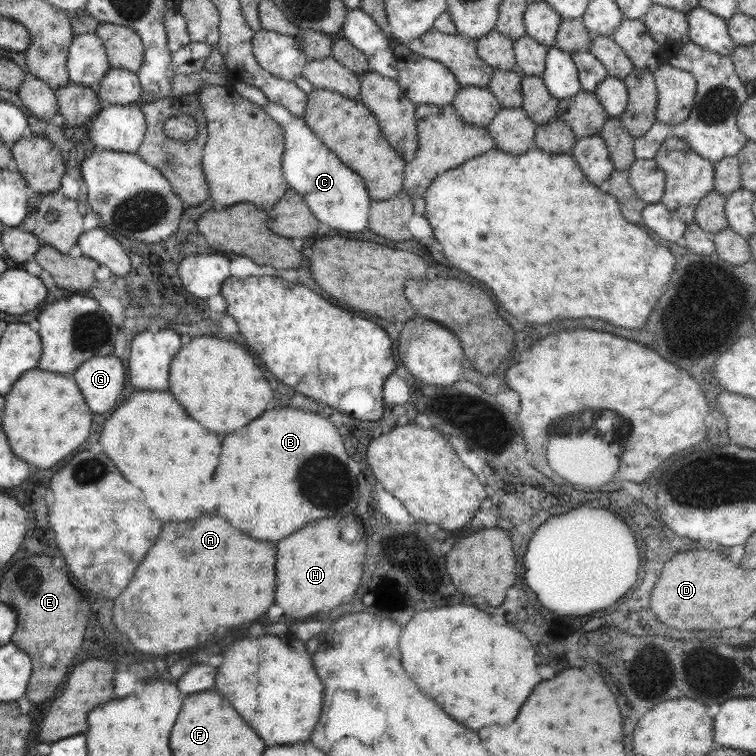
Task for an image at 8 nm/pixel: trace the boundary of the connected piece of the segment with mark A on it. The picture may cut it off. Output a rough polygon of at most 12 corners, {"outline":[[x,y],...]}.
{"outline":[[223,518],[163,524],[113,600],[149,654],[273,604],[275,544]]}

